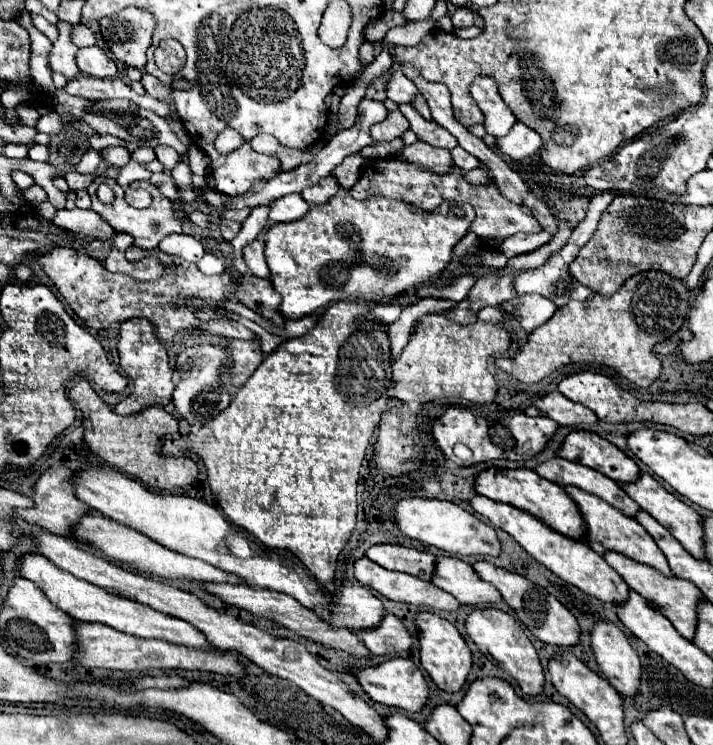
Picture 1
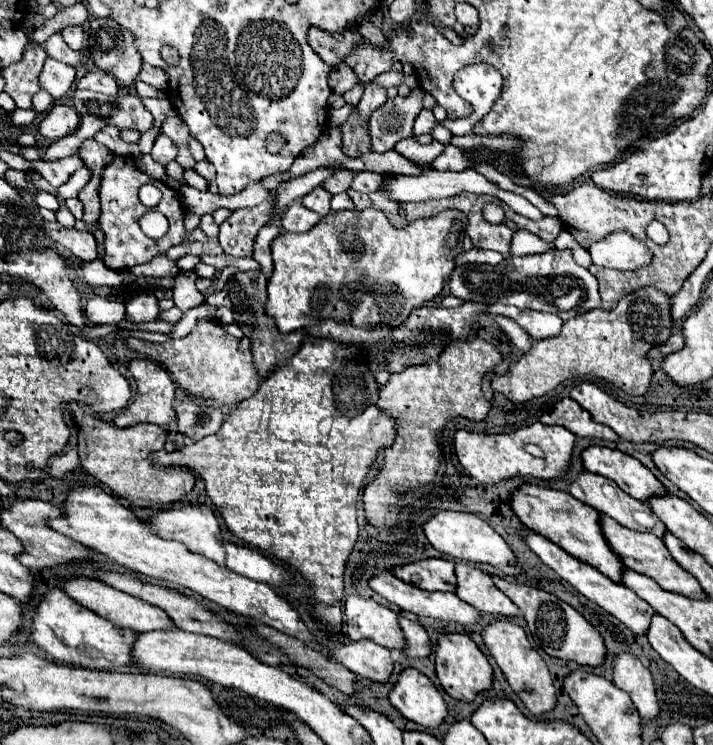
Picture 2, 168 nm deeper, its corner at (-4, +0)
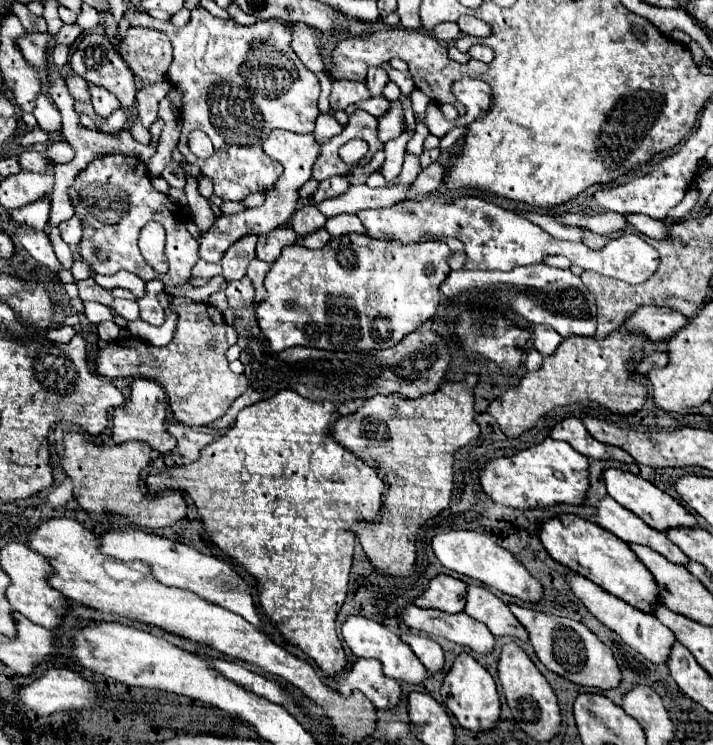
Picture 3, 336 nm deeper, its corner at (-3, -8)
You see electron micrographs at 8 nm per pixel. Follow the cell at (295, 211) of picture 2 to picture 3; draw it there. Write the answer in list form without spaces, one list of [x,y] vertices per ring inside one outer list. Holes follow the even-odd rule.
[[[320,228],[320,230],[316,230],[316,232],[310,232],[310,234],[302,236],[298,242],[300,242],[302,246],[308,246],[308,248],[322,248],[330,238],[332,238],[332,236],[326,232],[326,228]]]

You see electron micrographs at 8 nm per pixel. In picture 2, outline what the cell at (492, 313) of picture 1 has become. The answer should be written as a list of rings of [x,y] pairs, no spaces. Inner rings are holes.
[[[495,316],[495,322],[501,326],[501,330],[511,338],[511,342],[513,342],[521,352],[529,352],[533,340],[531,340],[531,336],[529,336],[519,324],[515,324],[513,320],[503,318],[503,316]]]

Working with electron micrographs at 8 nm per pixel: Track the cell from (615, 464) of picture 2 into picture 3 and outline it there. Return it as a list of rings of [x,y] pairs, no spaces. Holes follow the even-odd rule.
[[[606,468],[602,472],[608,494],[612,498],[616,498],[616,502],[620,502],[624,508],[632,510],[636,516],[640,516],[648,526],[666,532],[668,528],[680,528],[680,526],[696,526],[696,518],[672,496],[668,496],[666,492],[662,492],[660,488],[656,488],[654,484],[650,484],[648,480],[644,480],[638,474],[632,472],[624,472],[620,468]]]

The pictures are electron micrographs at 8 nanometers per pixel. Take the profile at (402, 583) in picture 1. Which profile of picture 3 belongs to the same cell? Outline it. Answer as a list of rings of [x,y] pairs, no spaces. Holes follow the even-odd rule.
[[[408,604],[400,612],[400,620],[416,630],[422,630],[432,636],[442,636],[450,642],[468,646],[474,652],[490,652],[494,648],[494,636],[488,628],[476,620],[472,620],[466,612],[448,614],[434,608],[418,608]]]

